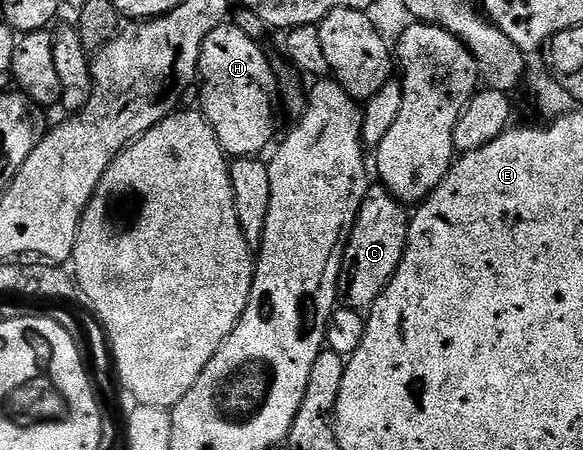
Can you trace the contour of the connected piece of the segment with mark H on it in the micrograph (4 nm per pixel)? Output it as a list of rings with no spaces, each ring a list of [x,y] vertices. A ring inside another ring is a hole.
[[[234,23],[215,27],[201,48],[200,112],[230,158],[257,157],[273,137],[275,78],[265,53]]]

